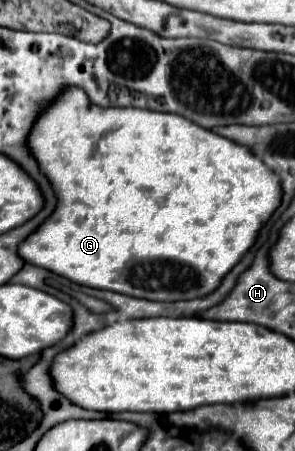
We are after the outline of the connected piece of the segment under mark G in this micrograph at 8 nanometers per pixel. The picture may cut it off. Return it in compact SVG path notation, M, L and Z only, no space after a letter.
M74 85L70 89L64 87L58 93L58 97L54 97L50 105L46 105L46 109L40 111L40 115L36 117L30 129L30 137L26 145L30 149L30 155L34 155L38 169L42 169L44 177L52 185L52 191L56 195L56 207L50 213L50 217L44 219L36 227L36 231L32 231L22 241L22 245L18 247L18 255L30 265L48 269L60 277L70 279L72 283L94 287L94 289L108 289L130 297L150 299L150 301L180 301L180 299L204 297L220 285L222 277L252 247L260 227L268 221L272 211L278 207L278 177L274 177L274 173L270 173L270 169L266 169L266 165L262 165L262 161L258 161L254 153L250 153L246 147L230 139L224 139L208 129L202 129L200 125L194 125L182 115L158 113L158 111L136 109L136 107L98 107L88 99L84 89Z

